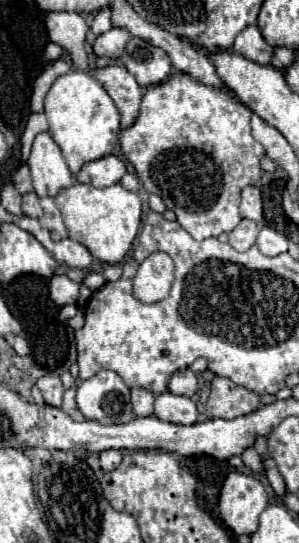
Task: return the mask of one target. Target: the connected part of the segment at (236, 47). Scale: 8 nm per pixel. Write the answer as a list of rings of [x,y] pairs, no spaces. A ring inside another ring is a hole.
[[[251,24],[251,26],[247,26],[247,28],[237,36],[237,40],[235,40],[235,44],[233,44],[231,50],[233,50],[235,54],[241,54],[241,56],[253,60],[253,62],[271,64],[271,58],[273,58],[275,48],[277,48],[277,46],[269,44],[269,42],[263,38],[259,26],[257,26],[257,24]]]

